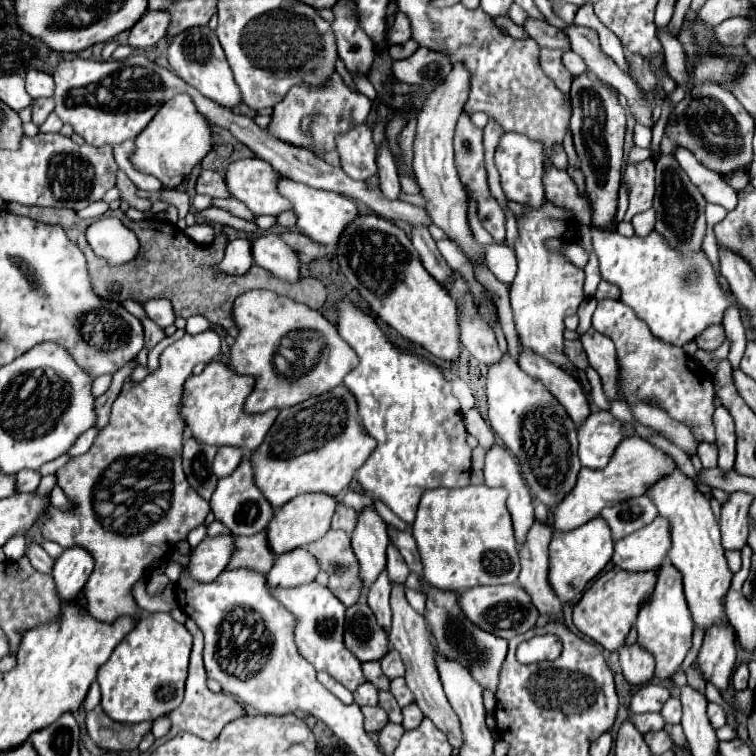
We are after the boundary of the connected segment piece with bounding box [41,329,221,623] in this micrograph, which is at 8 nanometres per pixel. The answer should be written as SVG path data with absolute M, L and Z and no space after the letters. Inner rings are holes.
M211 329L199 335L185 333L179 341L169 345L159 357L159 367L143 381L135 383L131 379L125 379L119 397L111 405L109 425L97 433L91 449L85 455L71 457L57 471L57 483L65 491L73 507L69 511L61 511L51 505L41 521L41 535L43 539L59 543L63 549L83 547L91 553L95 567L83 587L83 597L89 615L103 623L113 623L123 615L139 621L141 613L131 593L133 585L151 571L155 561L167 559L173 553L173 547L179 541L187 539L189 531L203 525L205 517L209 515L209 503L201 495L195 495L181 469L185 421L179 417L179 399L183 393L183 383L193 373L193 367L197 363L213 361L219 355L219 349L221 339ZM137 481L145 481L145 485L137 487ZM121 491L125 491L125 495L143 497L145 501L113 501L113 495Z

